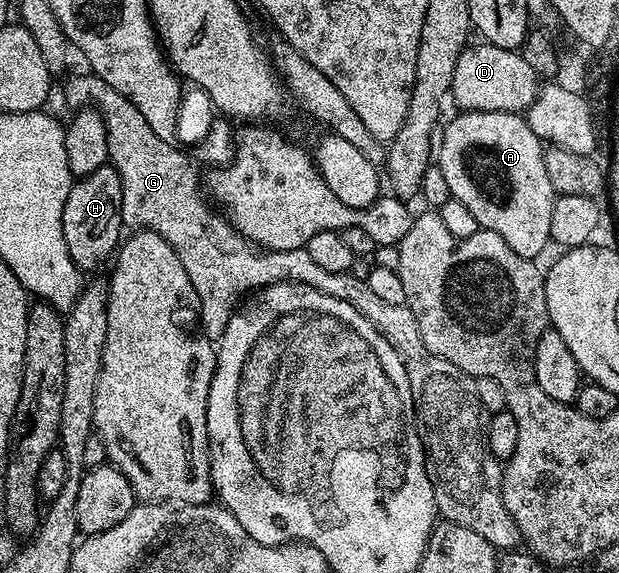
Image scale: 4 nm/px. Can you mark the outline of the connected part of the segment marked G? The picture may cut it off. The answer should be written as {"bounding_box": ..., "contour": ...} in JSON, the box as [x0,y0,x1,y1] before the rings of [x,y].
{"bounding_box":[66,75,520,550],"contour":[[[85,75],[74,76],[67,82],[66,100],[74,110],[93,106],[104,118],[108,134],[109,163],[113,164],[120,174],[122,183],[122,223],[130,230],[138,229],[160,234],[160,238],[164,238],[164,242],[168,242],[172,250],[176,250],[176,258],[180,258],[180,266],[184,266],[188,282],[192,282],[192,290],[196,290],[198,295],[198,319],[202,331],[211,338],[221,338],[239,307],[238,299],[245,292],[265,290],[270,284],[283,282],[312,286],[312,290],[320,290],[320,294],[340,298],[348,302],[348,306],[360,310],[360,314],[364,314],[364,318],[368,318],[368,322],[372,322],[372,326],[376,326],[376,330],[380,330],[382,337],[394,347],[396,354],[400,354],[400,362],[404,362],[404,384],[414,403],[412,419],[422,440],[422,449],[426,451],[426,473],[432,482],[438,516],[442,520],[451,520],[460,526],[468,526],[468,530],[476,530],[476,534],[488,538],[488,542],[495,550],[517,549],[520,544],[518,527],[508,514],[508,506],[504,506],[502,493],[504,464],[503,461],[496,459],[486,446],[486,424],[480,397],[476,394],[475,377],[460,370],[460,366],[452,366],[448,358],[432,354],[432,350],[424,346],[424,338],[420,338],[416,314],[412,314],[412,310],[405,304],[391,306],[381,300],[368,287],[368,282],[361,275],[354,276],[353,271],[324,270],[314,261],[312,254],[308,254],[306,248],[268,252],[252,246],[208,199],[200,172],[198,176],[197,170],[194,169],[195,161],[189,155],[186,157],[178,144],[169,144],[164,142],[164,138],[156,138],[156,133],[152,131],[152,126],[148,126],[144,114],[140,114],[140,110],[136,110],[136,106],[132,106],[132,102],[124,98],[124,94],[112,90],[112,86],[108,86],[108,82],[104,82],[98,76]]]}

